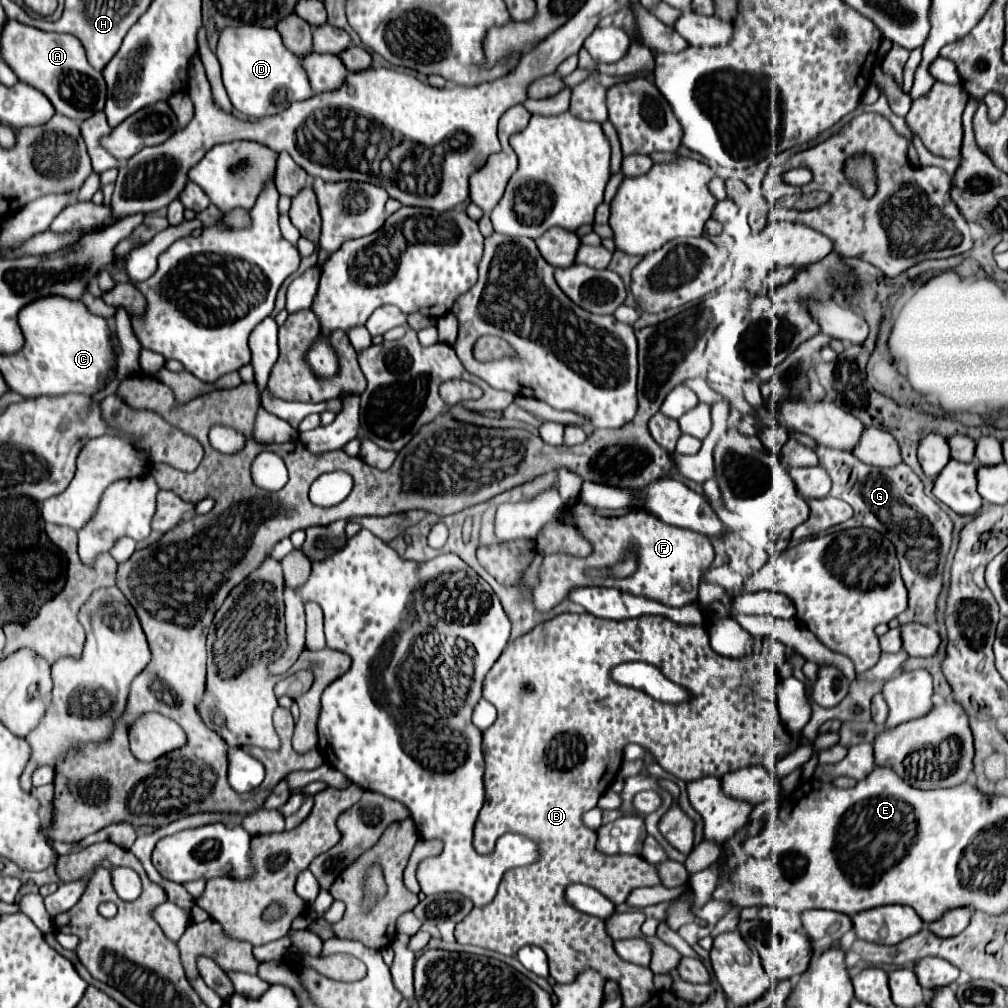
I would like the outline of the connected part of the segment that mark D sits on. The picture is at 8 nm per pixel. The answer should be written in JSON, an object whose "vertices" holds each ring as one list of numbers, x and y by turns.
{"vertices":[[253,25,225,27,217,41,217,59,221,65,223,85,233,103,233,109,247,117,261,119,275,115,281,113,287,103,303,101,313,95,299,57,287,51,281,35,277,35,275,29]]}

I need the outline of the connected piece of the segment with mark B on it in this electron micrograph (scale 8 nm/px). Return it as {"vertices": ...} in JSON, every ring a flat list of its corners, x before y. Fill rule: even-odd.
{"vertices":[[561,613,557,615,555,619,551,621,545,621,541,625,537,625,535,629,531,629,529,633,521,635,519,639,515,639,511,645,507,645,507,649,501,653,501,657,497,659,497,663,491,667,491,671,487,673,485,677,485,687,483,687,483,697,487,701,491,701,495,707,497,707,497,719,495,723,483,731,483,755,485,755,485,777,483,777,483,783,485,783,485,799,487,803,483,805,481,813,479,813,479,819,475,823,475,835,473,835,473,847,477,853,491,853,495,849,495,841,499,839,499,835,505,835,505,833,523,833,523,837,527,839,533,839,539,847,539,859,531,865,525,865,525,867,513,867,509,871,503,873,503,879,499,883,499,891,495,895,495,899,485,905,485,907,477,907,473,909,461,923,457,923,455,927,455,939,457,943,469,943,469,945,479,945,479,947,485,947,485,949,493,949,497,953,503,953,503,955,517,955,517,951,525,945,537,945,541,947,547,957,549,957,549,975,557,981,557,983,571,983,573,977,577,977,579,971,591,967,595,971,599,971,605,979,615,979,619,985,621,985,621,993,623,993,623,1007,637,1007,645,1001,649,1001,651,993,655,991,653,987,653,971,649,967,639,967,639,965,631,965,631,963,625,963,613,949,613,939,607,935,605,931,605,923,599,919,599,917,591,917,591,915,585,915,585,913,579,913,575,907,571,907,567,901,565,901,565,889,571,885,571,883,591,883,593,889,597,889,599,893,603,893,609,901,613,901,615,905,619,903,625,903,627,895,639,887,637,881,633,879,639,879,637,875,629,875,633,871,643,871,643,887,651,887,651,885,659,885,659,875,655,871,653,865,649,865,647,861,639,855,603,855,601,851,597,851,595,847,595,841,597,841,597,835,595,831,587,829,581,821,581,815,595,807,601,793,613,783,619,767,621,767,621,757,623,757,623,747,627,743,637,743,641,747,647,747,657,763,671,775,675,775,677,779,683,779,683,781,693,781,693,779,701,779,701,777,723,777,725,773,729,771,737,771,737,769,743,769,743,767,749,767,749,765,767,765,767,759,769,759,769,753,771,757,785,757,789,755,791,751,797,749,797,741,793,739,793,735,785,729,785,725,781,723,779,719,779,711,777,711,777,697,773,693,773,689,769,689,769,681,765,679,767,675,763,675,763,653,757,651,757,653,749,653,745,657,739,657,739,659,733,659,733,657,723,657,719,653,715,653,709,645,709,623,705,625,695,625,695,627,687,627,687,625,677,625,673,623,671,619,663,619,661,615,641,615,637,619,623,619,623,621,611,621,611,619,599,619,591,613,583,613,583,615,577,615,577,613],[625,661,643,661,643,663,649,663,649,665,655,665,667,679,671,679,673,683,679,683,683,687,687,687,691,693,693,693,693,699,689,703,683,703,683,705,669,705,669,703,661,703,661,701,655,701,651,695,643,693,643,691,637,691,633,687,625,687,625,685,619,685,611,679,609,671,619,665,619,663,625,663],[717,677,721,679,721,685,719,687,713,687,711,685,711,679],[737,683,749,683,753,687,753,695,749,697,743,697,737,693]]}

